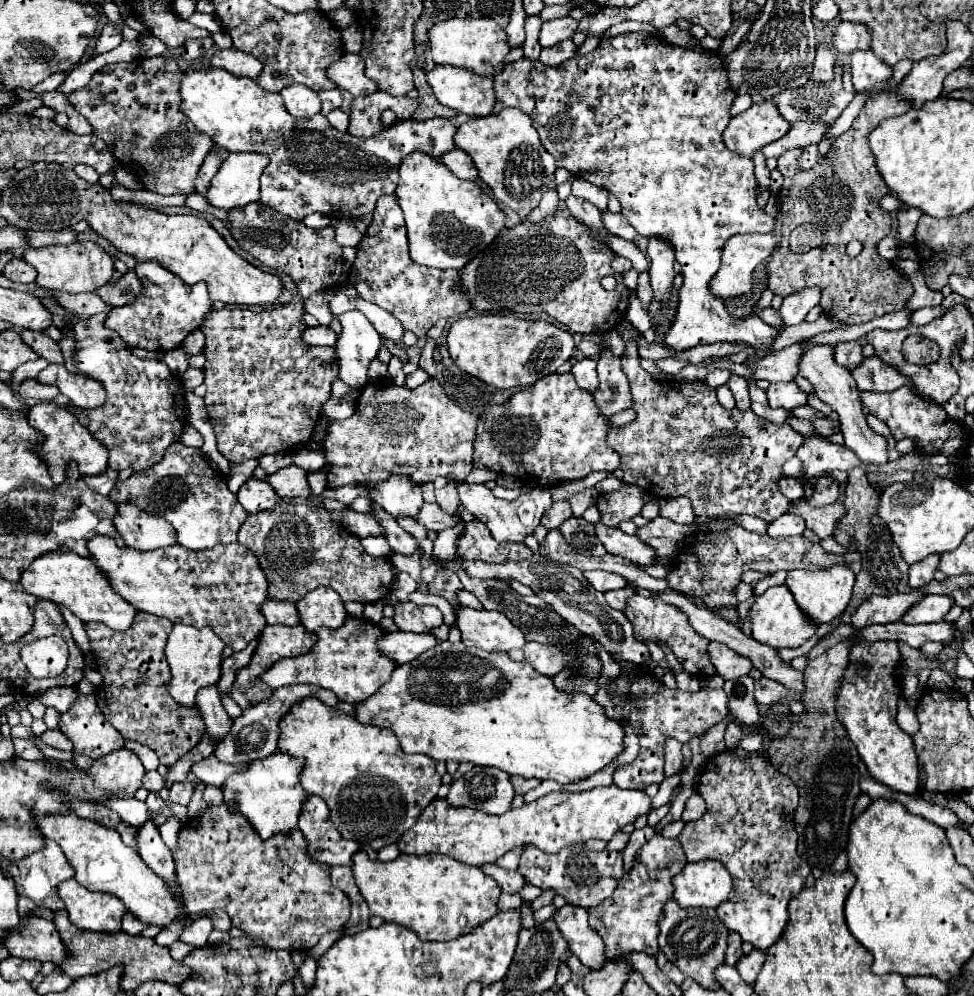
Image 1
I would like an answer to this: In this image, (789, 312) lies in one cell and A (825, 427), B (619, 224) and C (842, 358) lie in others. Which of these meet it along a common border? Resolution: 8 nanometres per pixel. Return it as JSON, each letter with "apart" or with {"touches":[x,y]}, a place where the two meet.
{"A":"apart","B":"apart","C":"apart"}

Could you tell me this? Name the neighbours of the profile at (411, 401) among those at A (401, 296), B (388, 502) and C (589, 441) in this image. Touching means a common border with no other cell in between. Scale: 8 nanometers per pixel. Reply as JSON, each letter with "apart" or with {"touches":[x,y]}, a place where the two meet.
{"A":"apart","B":{"touches":[394,474]},"C":{"touches":[473,452]}}

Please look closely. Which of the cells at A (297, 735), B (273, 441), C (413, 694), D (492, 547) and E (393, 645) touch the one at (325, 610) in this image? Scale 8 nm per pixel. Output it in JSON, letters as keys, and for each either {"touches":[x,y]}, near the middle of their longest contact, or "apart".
{"A":"apart","B":"apart","C":"apart","D":"apart","E":"apart"}

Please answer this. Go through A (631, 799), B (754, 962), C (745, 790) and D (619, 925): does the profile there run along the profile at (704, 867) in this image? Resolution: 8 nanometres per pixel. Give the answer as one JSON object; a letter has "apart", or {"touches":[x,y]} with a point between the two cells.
{"A":"apart","B":"apart","C":{"touches":[728,873]},"D":{"touches":[674,876]}}

